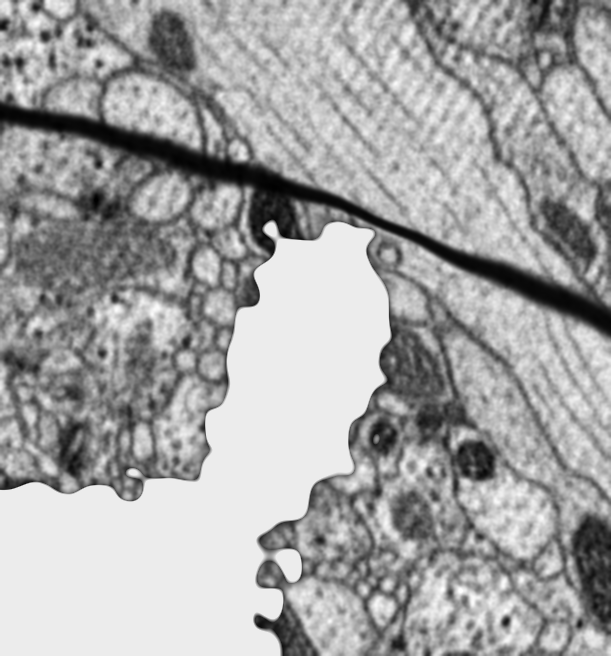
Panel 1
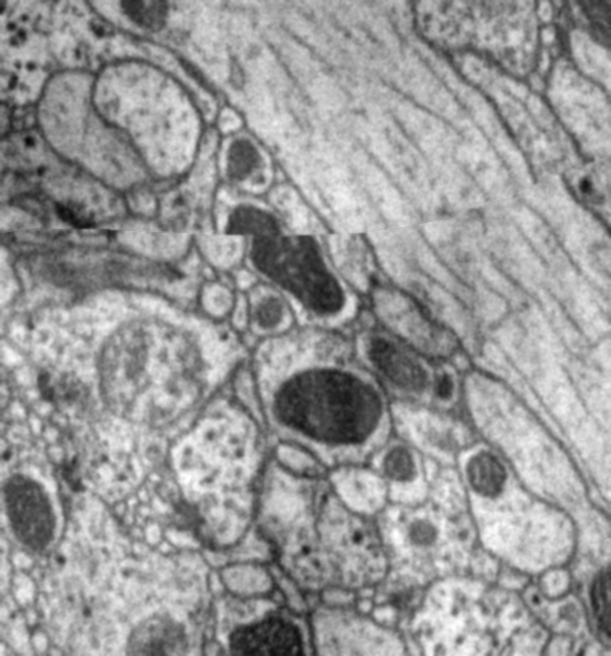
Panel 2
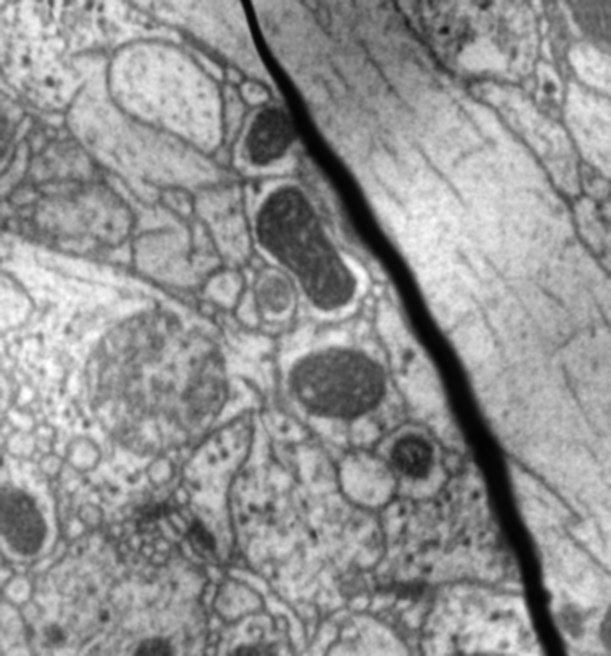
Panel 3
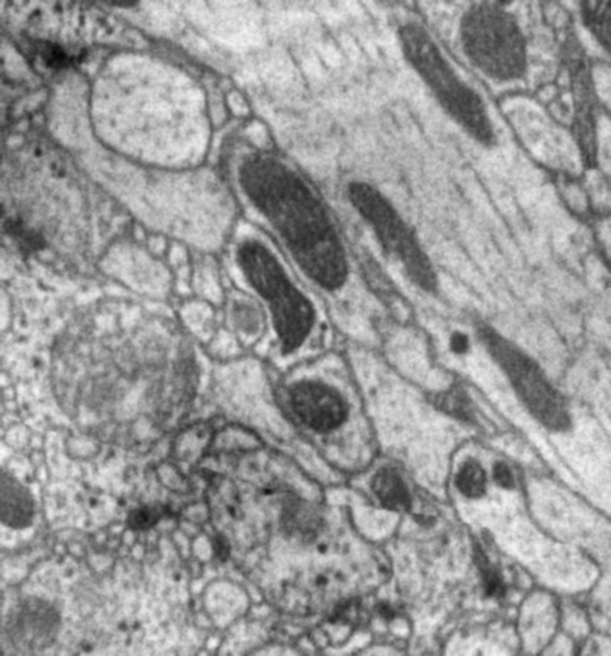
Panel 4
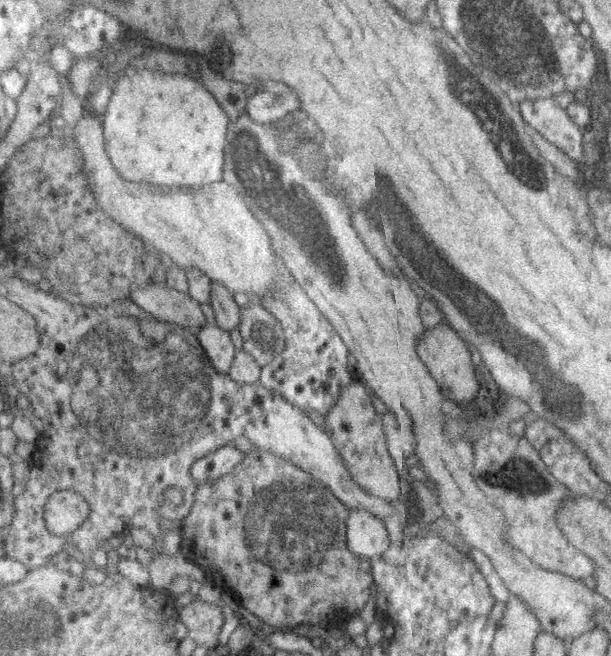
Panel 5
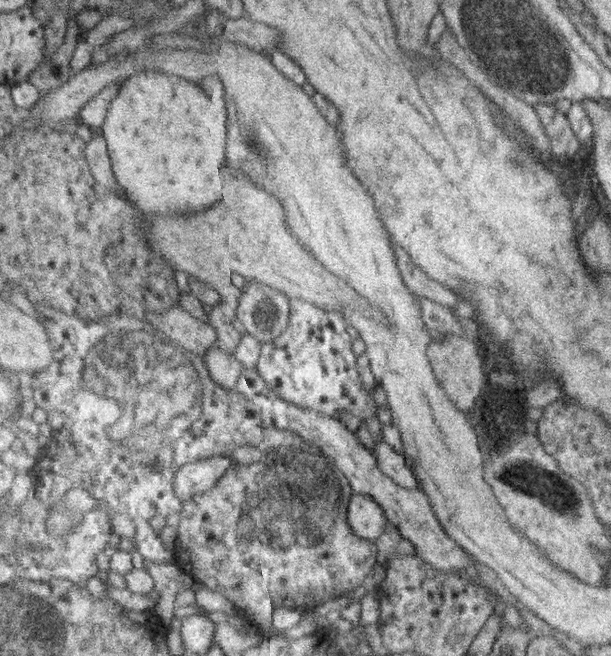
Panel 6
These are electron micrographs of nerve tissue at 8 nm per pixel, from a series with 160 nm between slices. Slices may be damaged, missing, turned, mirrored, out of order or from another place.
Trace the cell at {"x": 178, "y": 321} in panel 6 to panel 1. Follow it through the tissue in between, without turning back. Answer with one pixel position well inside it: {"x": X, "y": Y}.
{"x": 168, "y": 196}

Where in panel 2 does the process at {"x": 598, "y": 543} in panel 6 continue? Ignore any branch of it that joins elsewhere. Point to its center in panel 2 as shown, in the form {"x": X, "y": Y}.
{"x": 533, "y": 535}

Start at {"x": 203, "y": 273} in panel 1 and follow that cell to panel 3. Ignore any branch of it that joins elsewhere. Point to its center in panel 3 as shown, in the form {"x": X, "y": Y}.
{"x": 225, "y": 287}

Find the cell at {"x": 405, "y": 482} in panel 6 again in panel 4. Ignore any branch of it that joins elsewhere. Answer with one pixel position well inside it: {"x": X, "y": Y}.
{"x": 323, "y": 400}

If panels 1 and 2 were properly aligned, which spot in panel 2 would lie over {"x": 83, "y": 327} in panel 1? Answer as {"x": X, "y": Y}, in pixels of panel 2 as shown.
{"x": 92, "y": 341}

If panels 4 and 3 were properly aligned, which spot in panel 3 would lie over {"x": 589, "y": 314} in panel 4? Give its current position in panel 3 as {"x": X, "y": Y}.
{"x": 581, "y": 310}

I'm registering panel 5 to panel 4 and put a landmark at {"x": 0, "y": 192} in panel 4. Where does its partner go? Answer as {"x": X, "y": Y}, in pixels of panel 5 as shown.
{"x": 13, "y": 207}

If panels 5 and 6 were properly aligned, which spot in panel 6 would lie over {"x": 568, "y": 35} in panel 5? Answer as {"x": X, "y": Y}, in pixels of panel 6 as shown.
{"x": 568, "y": 31}

